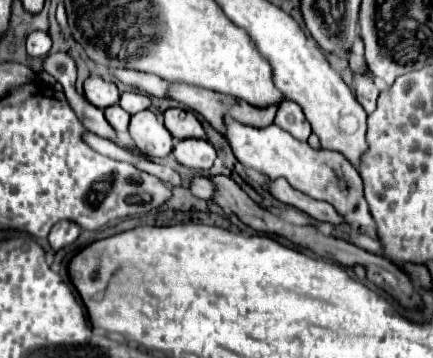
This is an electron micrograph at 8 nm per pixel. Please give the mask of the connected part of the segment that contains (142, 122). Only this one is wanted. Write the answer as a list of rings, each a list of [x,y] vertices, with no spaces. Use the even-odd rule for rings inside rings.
[[[142,110],[132,116],[130,136],[136,148],[152,158],[164,158],[174,148],[172,134],[166,130],[164,122],[152,110]]]

